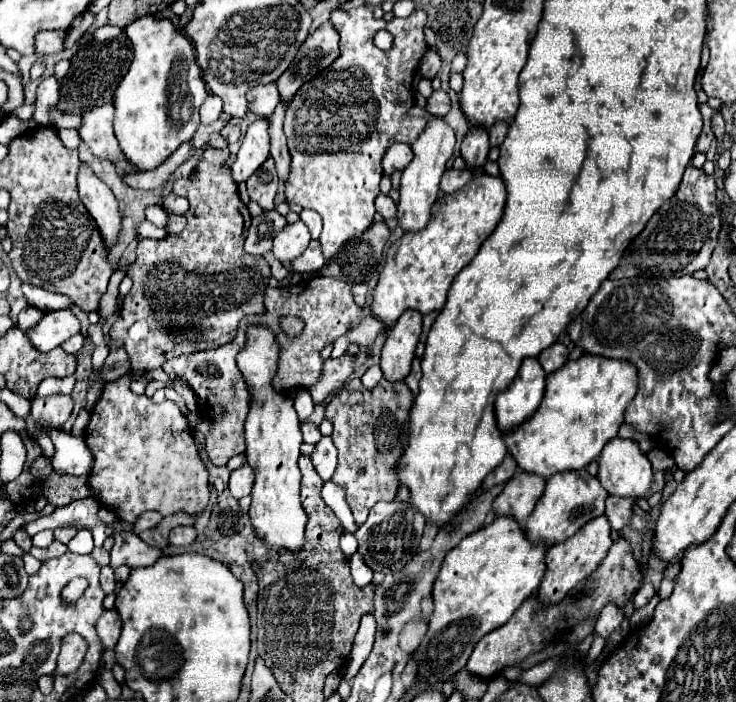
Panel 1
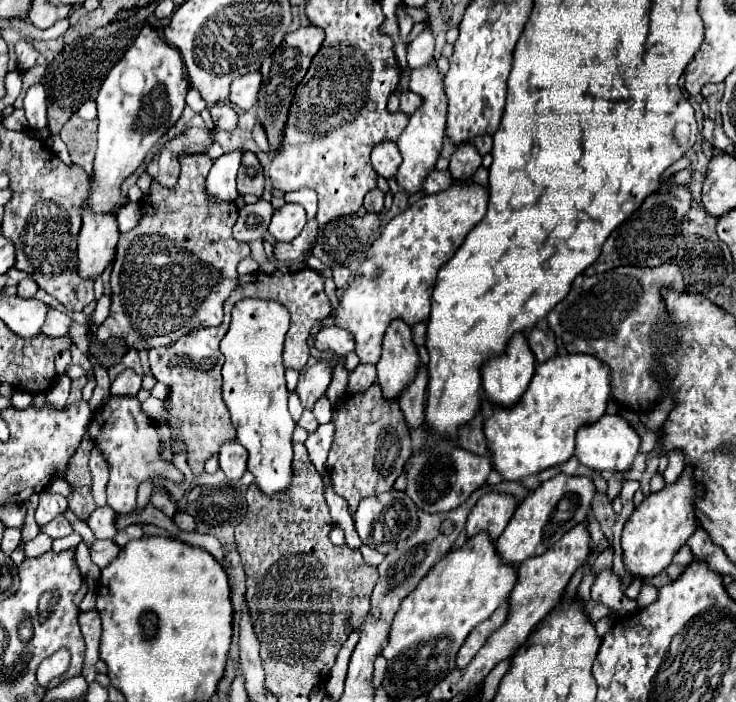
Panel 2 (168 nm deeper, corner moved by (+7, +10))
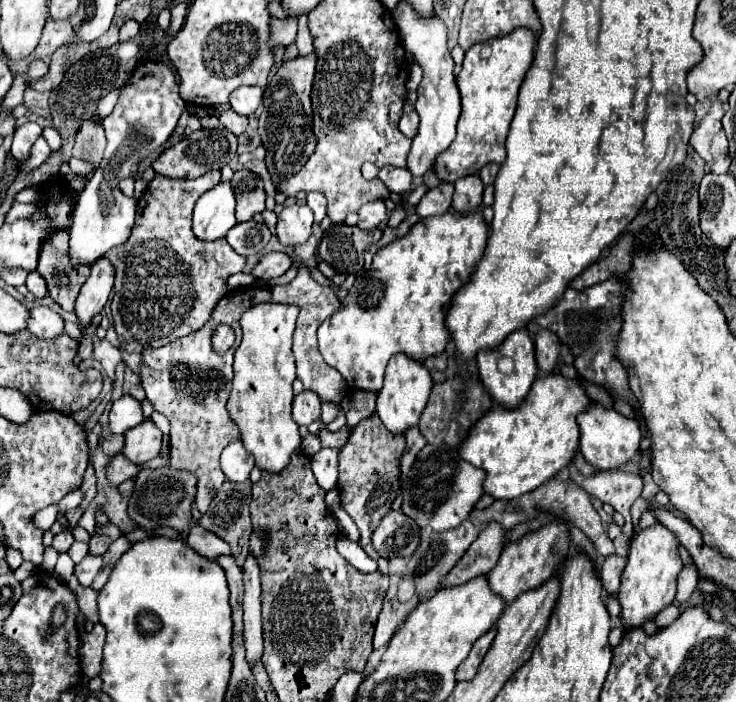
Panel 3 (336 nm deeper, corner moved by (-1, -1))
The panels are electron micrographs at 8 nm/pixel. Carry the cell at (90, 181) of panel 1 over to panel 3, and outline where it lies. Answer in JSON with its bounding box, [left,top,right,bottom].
[74,259,114,327]

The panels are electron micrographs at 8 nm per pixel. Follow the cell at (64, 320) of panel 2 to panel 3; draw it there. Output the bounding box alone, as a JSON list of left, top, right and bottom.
[28,305,64,339]

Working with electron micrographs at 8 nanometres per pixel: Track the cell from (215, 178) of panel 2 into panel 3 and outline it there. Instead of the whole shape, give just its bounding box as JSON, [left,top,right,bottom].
[192,183,236,241]

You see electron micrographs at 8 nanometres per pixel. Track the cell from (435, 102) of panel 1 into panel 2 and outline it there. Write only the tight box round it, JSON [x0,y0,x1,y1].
[400,92,422,114]

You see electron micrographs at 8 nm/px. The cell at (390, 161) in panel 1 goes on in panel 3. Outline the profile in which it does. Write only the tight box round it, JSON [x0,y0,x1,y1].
[378,167,412,195]

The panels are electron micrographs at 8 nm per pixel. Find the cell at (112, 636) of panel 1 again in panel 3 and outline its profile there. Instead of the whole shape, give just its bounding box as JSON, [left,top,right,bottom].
[80,623,106,677]

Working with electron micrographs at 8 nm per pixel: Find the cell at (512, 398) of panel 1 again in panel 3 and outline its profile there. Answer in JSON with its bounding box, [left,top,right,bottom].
[476,329,536,407]

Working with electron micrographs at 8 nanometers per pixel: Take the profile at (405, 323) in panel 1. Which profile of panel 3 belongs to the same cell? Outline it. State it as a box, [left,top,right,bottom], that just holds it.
[374,355,432,435]

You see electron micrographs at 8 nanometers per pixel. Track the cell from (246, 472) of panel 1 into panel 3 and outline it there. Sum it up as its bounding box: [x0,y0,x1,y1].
[220,439,254,483]

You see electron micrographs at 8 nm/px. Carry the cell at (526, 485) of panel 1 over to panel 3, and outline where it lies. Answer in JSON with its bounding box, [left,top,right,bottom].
[442,523,506,587]

